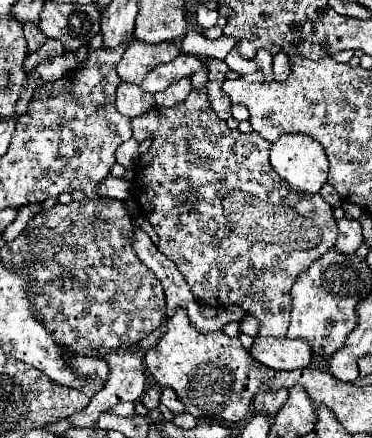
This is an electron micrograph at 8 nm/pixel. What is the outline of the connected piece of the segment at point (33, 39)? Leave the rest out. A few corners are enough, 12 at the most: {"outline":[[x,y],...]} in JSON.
{"outline":[[25,25],[29,53],[45,43],[39,25]]}

